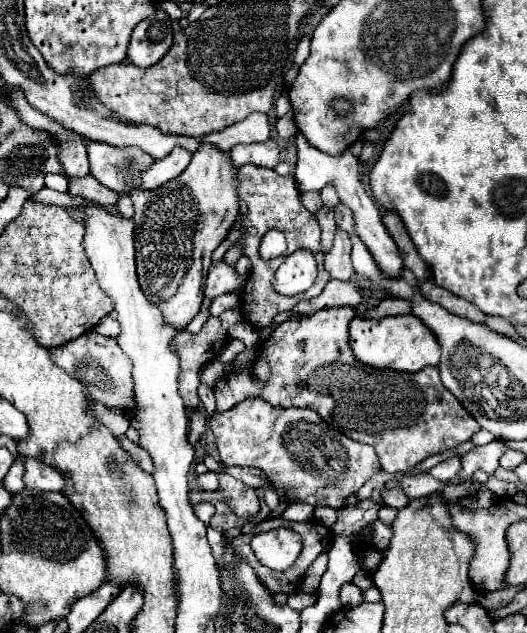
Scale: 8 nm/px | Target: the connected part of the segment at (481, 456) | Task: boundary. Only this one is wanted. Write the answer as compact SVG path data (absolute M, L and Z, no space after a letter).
M499 440L485 446L475 446L465 456L461 456L461 472L451 480L451 484L469 480L477 470L483 470L487 476L491 476L499 468L499 458L503 456L505 450L505 444Z

